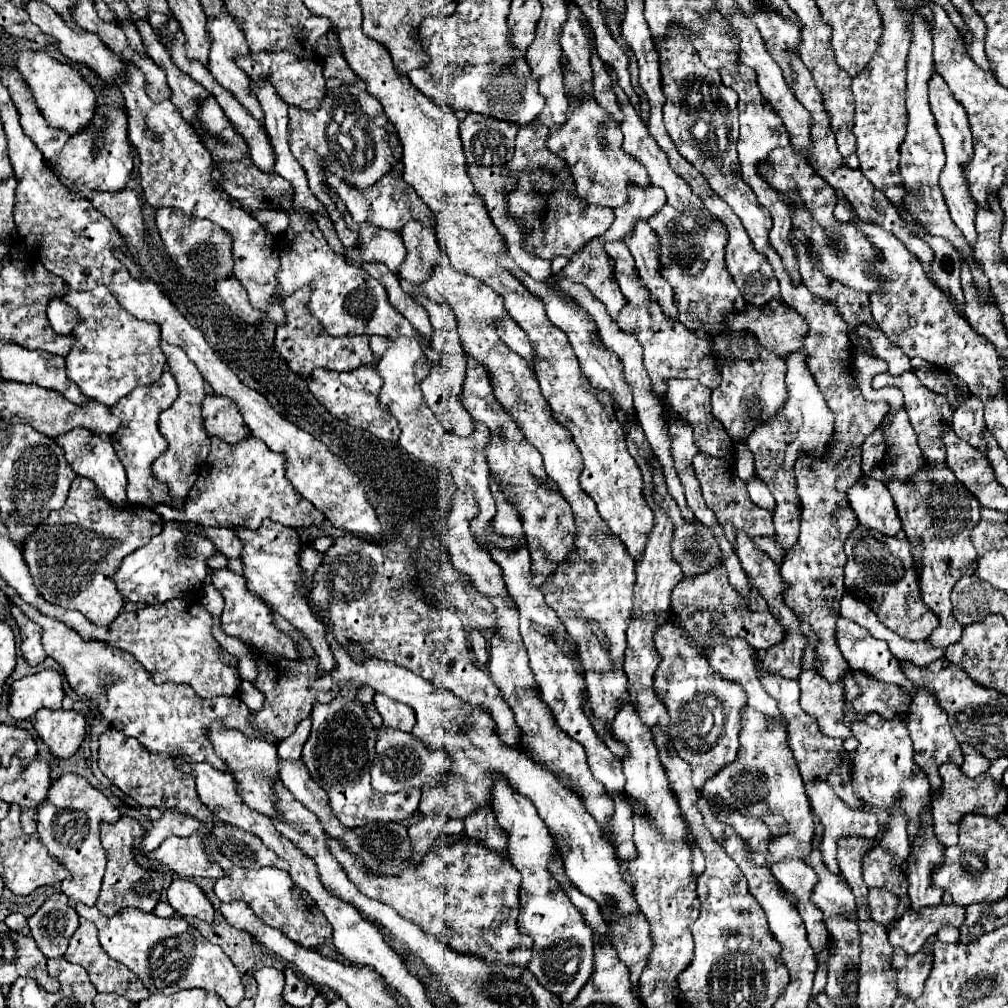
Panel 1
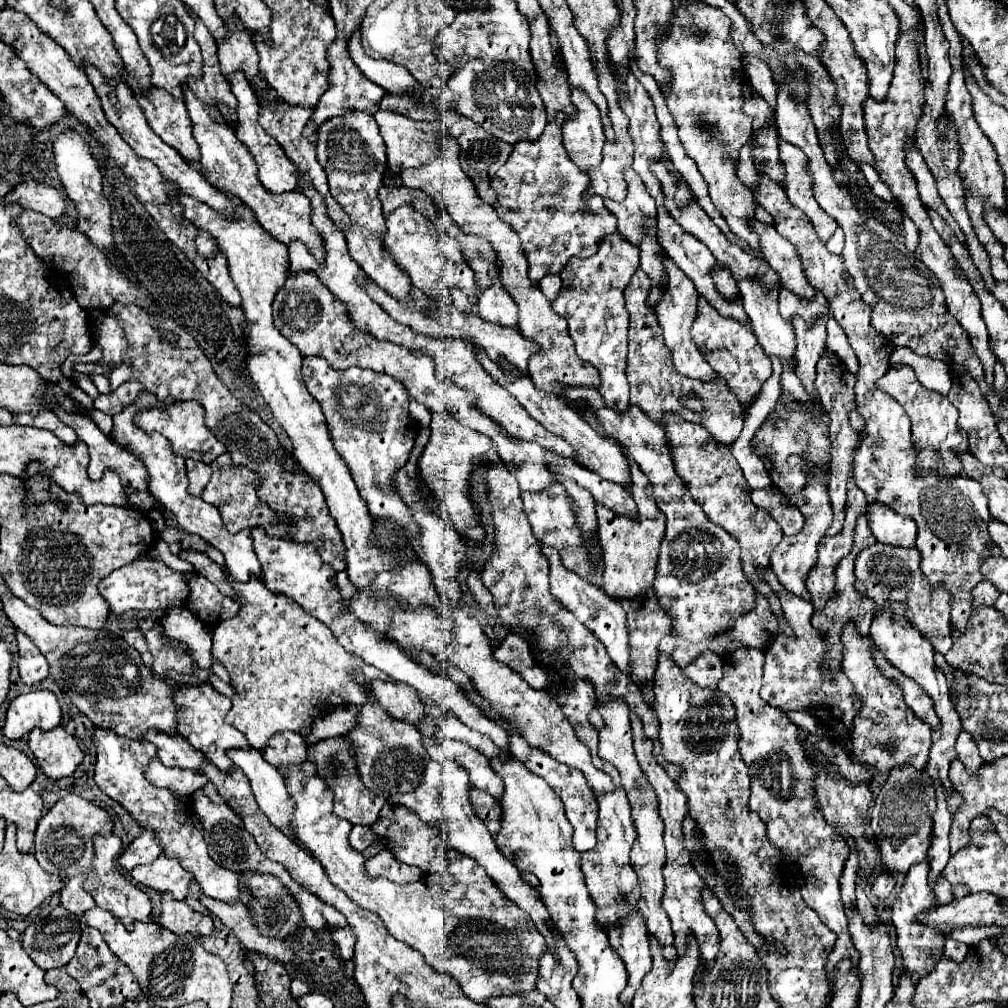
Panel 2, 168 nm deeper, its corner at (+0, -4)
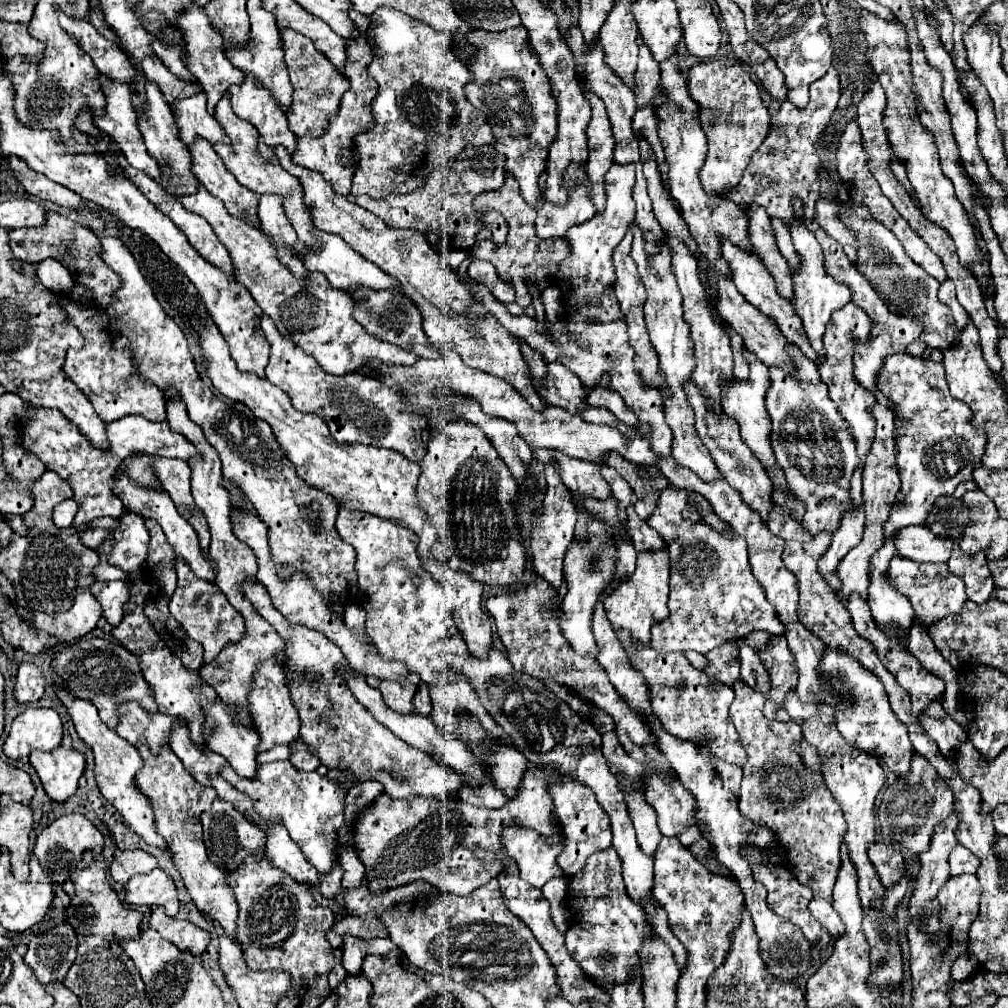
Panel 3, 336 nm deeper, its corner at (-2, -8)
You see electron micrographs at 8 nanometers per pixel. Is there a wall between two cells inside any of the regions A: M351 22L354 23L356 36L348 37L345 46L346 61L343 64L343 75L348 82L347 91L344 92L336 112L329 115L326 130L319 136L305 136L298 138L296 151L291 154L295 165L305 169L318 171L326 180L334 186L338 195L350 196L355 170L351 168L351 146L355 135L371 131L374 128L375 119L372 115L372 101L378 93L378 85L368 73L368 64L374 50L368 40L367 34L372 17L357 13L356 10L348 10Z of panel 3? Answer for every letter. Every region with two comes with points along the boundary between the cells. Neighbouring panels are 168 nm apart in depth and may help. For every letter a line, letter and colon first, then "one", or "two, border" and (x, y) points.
A: one

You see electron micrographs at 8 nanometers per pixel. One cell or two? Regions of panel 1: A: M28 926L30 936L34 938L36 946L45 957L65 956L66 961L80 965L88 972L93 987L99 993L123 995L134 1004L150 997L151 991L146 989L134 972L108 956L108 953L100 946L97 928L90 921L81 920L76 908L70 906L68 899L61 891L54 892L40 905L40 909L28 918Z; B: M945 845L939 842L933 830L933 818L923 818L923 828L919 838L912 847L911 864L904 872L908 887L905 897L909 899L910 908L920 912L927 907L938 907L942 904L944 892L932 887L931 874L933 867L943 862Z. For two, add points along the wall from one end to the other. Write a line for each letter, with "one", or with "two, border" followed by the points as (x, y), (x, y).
A: two, border (81, 920), (68, 941), (65, 955)
B: one

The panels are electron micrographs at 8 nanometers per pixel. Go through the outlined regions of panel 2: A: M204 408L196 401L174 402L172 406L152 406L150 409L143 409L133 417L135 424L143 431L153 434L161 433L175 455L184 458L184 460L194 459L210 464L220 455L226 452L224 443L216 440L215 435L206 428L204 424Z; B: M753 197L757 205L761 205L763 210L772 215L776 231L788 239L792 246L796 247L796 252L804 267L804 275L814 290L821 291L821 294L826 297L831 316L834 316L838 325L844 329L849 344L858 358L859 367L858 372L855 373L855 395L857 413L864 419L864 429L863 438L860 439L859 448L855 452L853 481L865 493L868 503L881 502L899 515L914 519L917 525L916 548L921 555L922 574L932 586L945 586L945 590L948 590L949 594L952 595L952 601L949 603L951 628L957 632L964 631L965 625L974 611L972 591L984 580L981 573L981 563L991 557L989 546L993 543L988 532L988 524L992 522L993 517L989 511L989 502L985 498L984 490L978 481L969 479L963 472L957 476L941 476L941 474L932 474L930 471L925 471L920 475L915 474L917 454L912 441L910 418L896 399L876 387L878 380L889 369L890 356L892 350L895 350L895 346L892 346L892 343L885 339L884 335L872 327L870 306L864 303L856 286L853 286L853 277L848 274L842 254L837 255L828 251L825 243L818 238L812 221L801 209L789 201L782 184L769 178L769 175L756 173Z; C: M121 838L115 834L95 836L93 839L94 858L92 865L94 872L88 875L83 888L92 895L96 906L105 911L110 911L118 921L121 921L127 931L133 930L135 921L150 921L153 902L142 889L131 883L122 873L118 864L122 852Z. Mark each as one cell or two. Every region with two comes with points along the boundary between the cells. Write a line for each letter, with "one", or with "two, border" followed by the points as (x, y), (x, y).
A: one
B: one
C: one

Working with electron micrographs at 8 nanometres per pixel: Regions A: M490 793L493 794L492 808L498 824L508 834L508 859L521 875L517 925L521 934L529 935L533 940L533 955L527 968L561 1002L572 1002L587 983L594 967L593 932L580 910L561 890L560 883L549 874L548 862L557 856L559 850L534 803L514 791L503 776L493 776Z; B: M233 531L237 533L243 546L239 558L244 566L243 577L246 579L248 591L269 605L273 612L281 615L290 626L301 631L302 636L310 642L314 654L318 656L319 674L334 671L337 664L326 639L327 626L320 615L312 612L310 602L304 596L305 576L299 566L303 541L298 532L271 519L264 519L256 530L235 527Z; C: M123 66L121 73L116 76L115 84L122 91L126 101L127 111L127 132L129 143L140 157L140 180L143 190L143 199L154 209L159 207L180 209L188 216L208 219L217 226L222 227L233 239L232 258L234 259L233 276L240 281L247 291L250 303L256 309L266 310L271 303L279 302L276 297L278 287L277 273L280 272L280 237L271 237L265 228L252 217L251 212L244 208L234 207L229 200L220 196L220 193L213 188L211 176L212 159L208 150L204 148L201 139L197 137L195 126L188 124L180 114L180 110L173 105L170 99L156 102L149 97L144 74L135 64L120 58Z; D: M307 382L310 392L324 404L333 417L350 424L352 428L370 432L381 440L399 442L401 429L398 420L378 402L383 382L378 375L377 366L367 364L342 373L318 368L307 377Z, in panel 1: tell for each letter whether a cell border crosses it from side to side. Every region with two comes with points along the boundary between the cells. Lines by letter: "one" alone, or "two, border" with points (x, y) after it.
A: one
B: one
C: one
D: one

